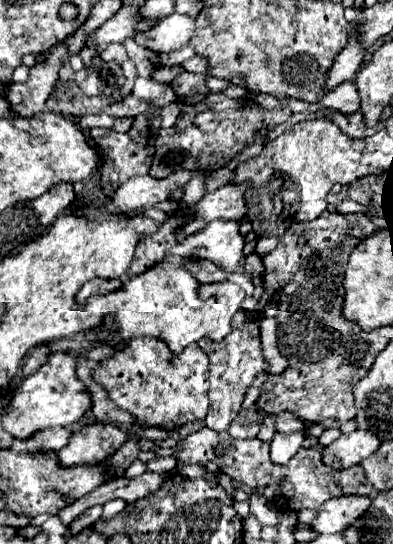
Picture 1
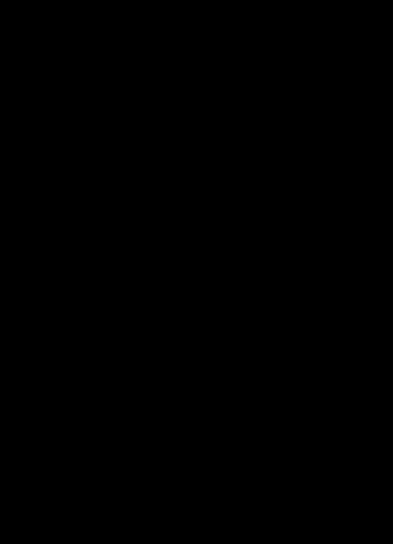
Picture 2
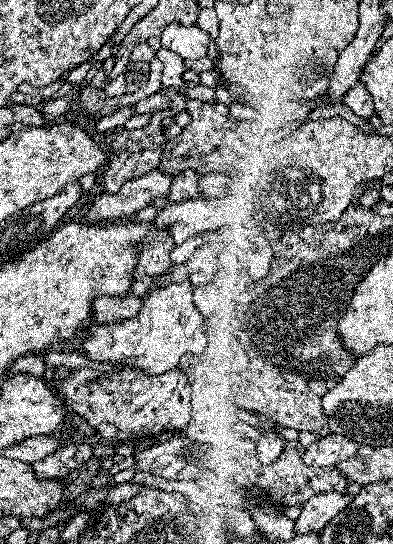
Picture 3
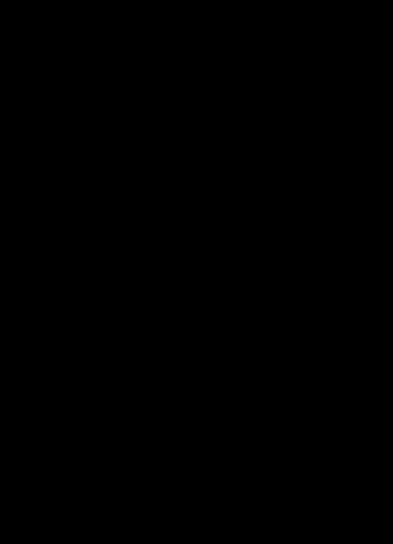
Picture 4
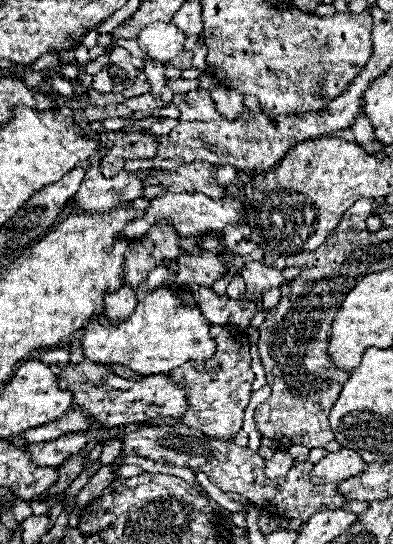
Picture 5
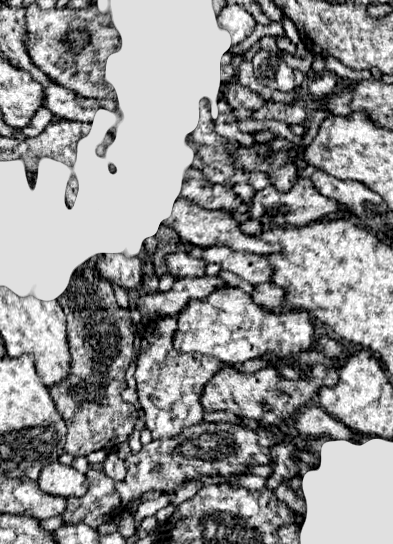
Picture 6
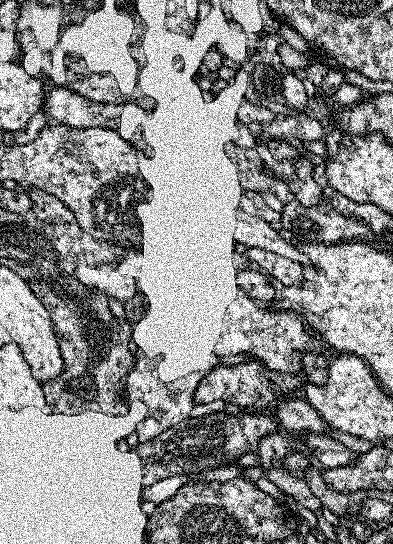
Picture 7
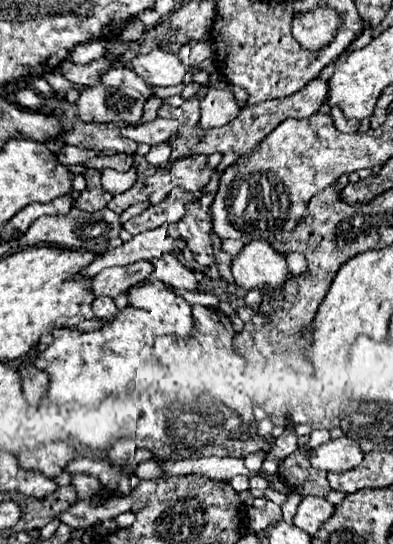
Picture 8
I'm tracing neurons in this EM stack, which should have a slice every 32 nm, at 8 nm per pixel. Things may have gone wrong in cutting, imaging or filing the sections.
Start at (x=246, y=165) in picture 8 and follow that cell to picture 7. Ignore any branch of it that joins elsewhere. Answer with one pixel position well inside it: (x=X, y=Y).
(x=120, y=199)

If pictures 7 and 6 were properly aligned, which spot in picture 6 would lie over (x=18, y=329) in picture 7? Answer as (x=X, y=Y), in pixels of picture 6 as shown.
(x=38, y=339)

